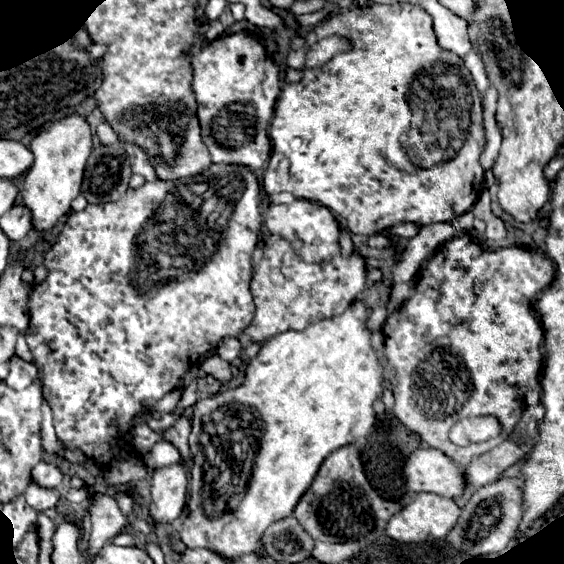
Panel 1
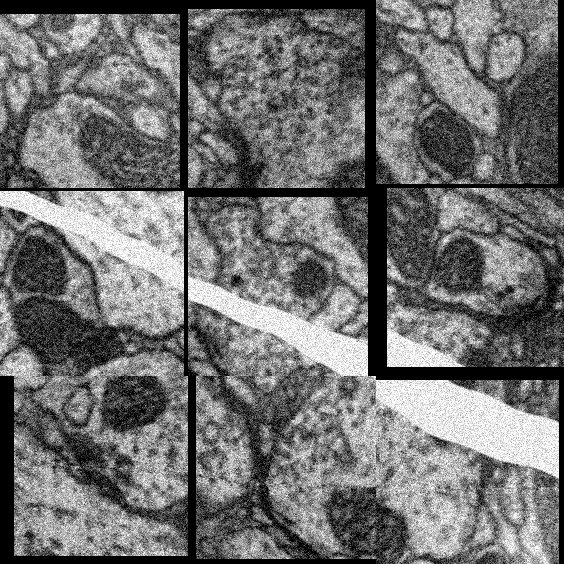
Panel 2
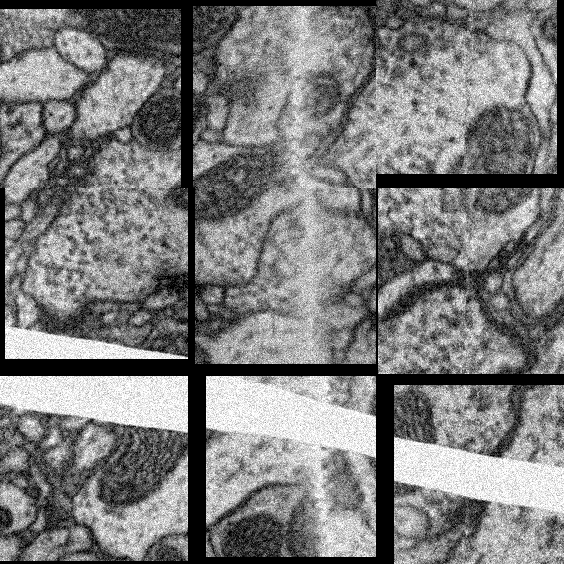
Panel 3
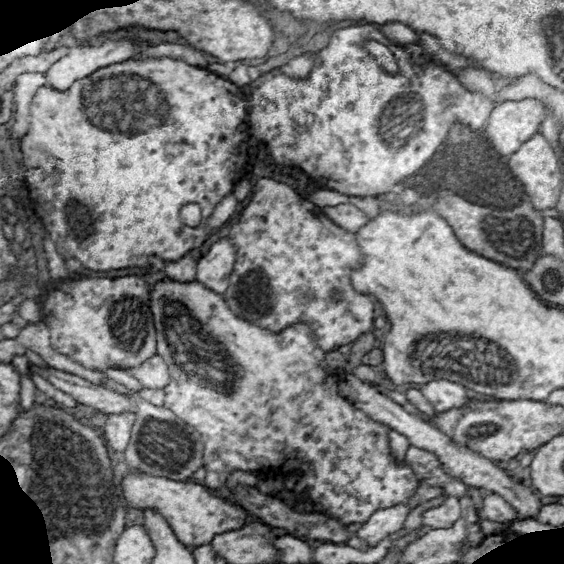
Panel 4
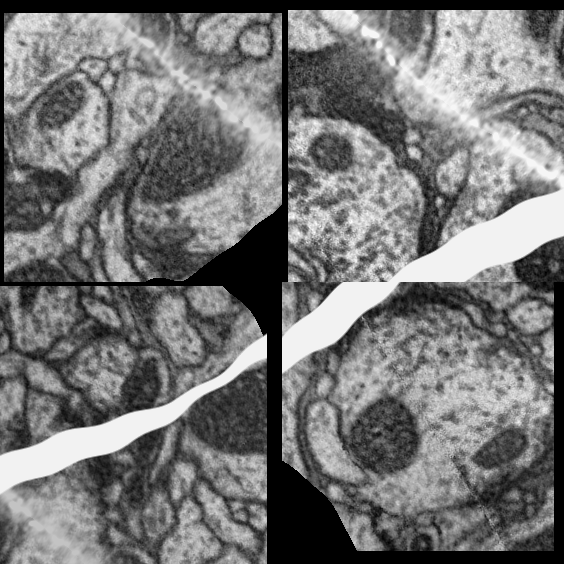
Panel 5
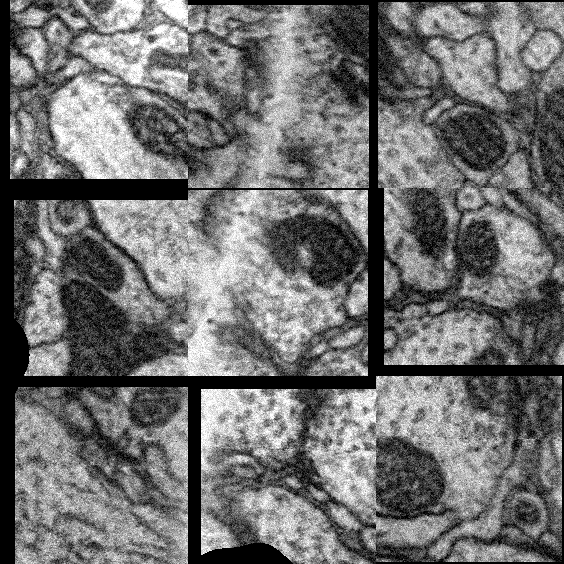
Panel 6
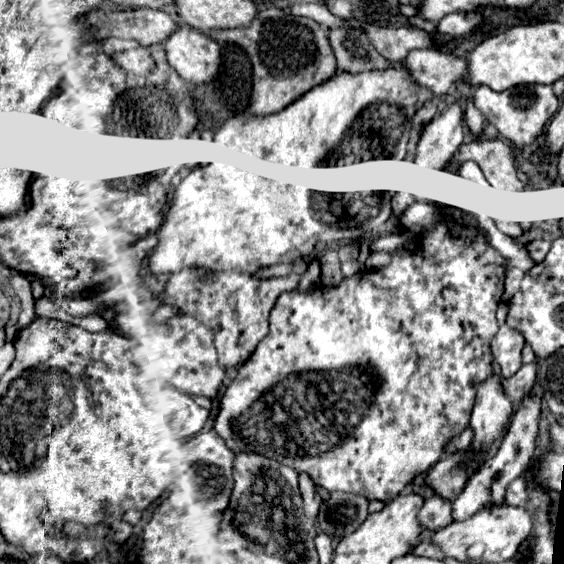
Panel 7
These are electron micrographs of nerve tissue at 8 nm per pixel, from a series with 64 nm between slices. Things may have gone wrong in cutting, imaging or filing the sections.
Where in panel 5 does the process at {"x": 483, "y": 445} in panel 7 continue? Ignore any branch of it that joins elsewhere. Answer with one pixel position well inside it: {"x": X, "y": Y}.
{"x": 216, "y": 515}

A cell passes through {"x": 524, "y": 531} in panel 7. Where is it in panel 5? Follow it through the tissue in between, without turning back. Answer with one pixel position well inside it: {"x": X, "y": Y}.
{"x": 216, "y": 34}

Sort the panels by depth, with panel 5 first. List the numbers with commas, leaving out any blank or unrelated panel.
5, 6, 4, 2, 3, 1, 7

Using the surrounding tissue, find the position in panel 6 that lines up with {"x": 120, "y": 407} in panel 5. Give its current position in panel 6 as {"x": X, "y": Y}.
{"x": 334, "y": 49}

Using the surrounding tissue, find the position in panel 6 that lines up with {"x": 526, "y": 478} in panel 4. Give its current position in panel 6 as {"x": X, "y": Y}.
{"x": 152, "y": 3}

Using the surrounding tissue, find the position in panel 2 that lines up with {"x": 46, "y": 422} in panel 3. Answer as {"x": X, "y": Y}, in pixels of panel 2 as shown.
{"x": 164, "y": 60}

